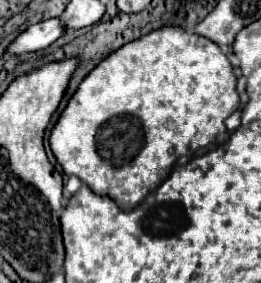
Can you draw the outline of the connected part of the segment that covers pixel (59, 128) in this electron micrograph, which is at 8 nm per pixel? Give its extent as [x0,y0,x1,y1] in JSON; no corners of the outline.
[49,27,239,209]

